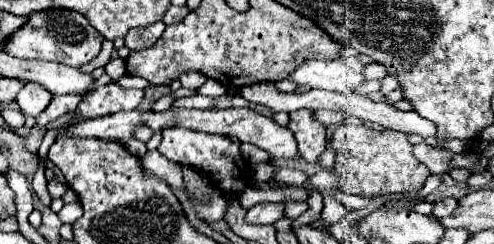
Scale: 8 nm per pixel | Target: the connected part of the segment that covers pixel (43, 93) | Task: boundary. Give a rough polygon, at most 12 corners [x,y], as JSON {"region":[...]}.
{"region":[[25,83],[17,95],[23,115],[37,117],[51,103],[39,83]]}

